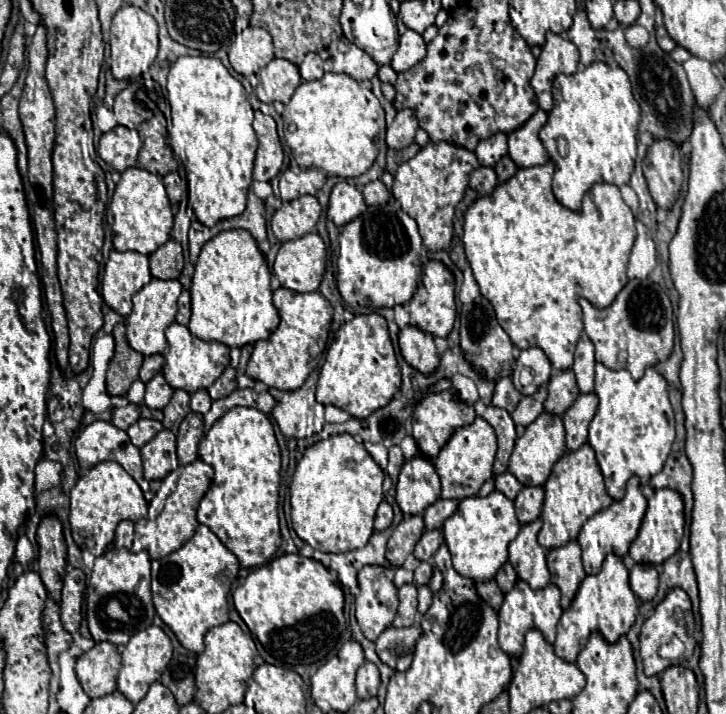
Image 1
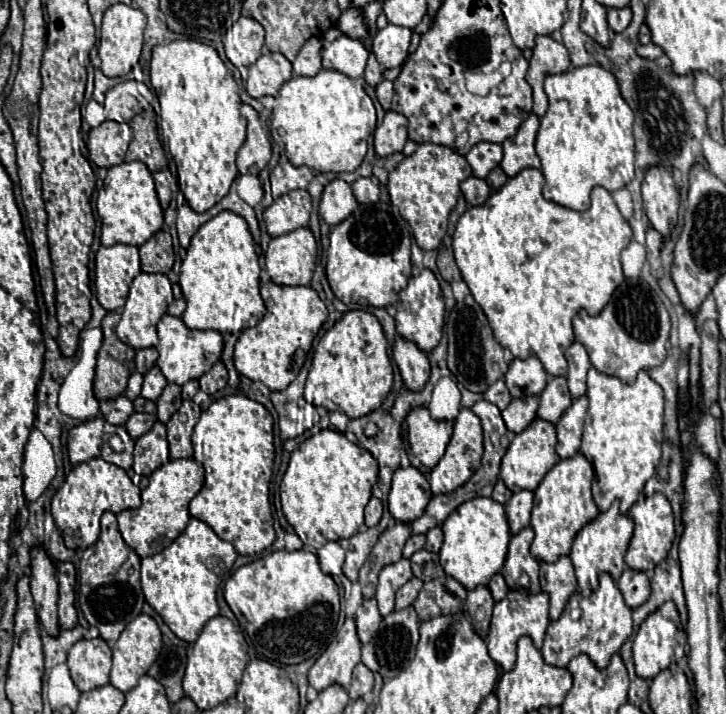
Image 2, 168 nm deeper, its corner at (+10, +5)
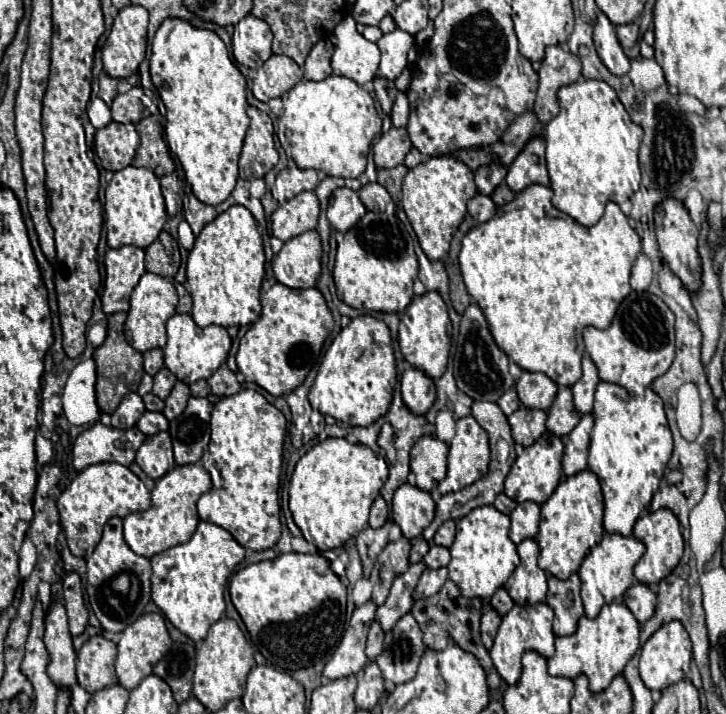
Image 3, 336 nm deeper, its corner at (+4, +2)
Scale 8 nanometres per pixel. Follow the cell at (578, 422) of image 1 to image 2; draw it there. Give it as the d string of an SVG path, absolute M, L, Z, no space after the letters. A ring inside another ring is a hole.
M586 396L574 398L572 406L556 422L556 452L558 452L560 458L570 458L580 450L580 436L582 436L586 408L588 408L588 398Z

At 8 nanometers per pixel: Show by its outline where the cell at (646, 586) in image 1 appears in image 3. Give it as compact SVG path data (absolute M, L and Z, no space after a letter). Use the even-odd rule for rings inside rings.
M634 583L622 597L624 605L632 611L632 615L640 621L646 623L656 609L656 595L648 589L644 583Z

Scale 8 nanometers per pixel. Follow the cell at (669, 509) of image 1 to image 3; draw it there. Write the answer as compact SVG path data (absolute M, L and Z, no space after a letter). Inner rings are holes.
M658 509L654 513L640 517L634 525L634 537L640 543L644 543L644 547L646 547L644 557L634 567L636 579L644 585L660 583L660 579L664 579L664 575L670 575L674 571L674 567L680 563L680 557L684 553L684 539L682 539L682 531L680 531L680 523L678 523L676 515L668 509Z

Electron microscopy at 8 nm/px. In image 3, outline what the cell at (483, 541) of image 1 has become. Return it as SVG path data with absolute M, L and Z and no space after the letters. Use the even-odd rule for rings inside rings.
M488 505L488 507L476 507L456 525L458 533L450 547L452 559L448 563L448 577L460 587L460 593L464 597L468 599L478 597L482 601L488 601L500 587L506 585L508 577L520 563L516 545L508 537L510 517Z

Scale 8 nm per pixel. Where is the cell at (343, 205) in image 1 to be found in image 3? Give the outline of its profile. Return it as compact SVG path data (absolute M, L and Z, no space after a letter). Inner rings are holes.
M340 187L332 193L332 199L326 211L332 229L340 233L346 233L348 229L352 229L364 217L364 213L366 213L366 207L362 205L358 193L348 187Z

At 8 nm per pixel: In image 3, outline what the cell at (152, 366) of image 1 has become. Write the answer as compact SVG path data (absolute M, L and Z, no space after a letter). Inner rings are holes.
M150 349L144 353L144 369L148 375L156 375L164 367L162 349Z

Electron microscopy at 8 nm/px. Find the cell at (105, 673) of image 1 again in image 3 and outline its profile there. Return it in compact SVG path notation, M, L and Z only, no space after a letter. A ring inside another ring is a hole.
M102 635L88 639L78 651L78 685L82 685L88 693L96 693L100 689L112 687L118 683L116 671L116 645Z

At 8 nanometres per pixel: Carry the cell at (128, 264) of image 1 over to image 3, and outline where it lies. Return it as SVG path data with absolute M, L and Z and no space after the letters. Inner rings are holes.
M120 247L108 249L104 257L106 281L102 293L102 309L106 315L128 311L130 293L138 285L144 269L144 249L140 247Z

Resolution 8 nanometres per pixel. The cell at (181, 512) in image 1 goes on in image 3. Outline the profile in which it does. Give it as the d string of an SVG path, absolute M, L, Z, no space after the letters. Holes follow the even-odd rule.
M200 463L174 467L164 477L156 481L156 487L152 489L152 507L144 513L130 513L124 517L124 539L128 547L142 557L152 557L164 549L170 549L174 545L186 543L200 521L196 513L196 501L200 495L204 495L212 487L208 471Z

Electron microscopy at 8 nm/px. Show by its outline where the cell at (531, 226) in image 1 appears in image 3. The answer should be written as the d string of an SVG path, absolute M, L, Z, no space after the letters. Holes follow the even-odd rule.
M530 185L520 191L512 203L506 203L484 225L474 227L462 239L460 269L468 293L484 311L490 333L496 345L520 369L548 375L556 385L572 387L582 375L582 331L592 325L606 329L618 305L628 297L630 271L636 255L640 253L640 237L628 225L626 215L616 203L608 203L602 219L592 227L582 227L566 213L558 211L552 203L552 189L544 185Z

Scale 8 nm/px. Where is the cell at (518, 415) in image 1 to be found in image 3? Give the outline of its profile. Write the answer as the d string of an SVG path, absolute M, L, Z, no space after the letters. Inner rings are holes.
M520 407L508 417L508 423L512 427L512 437L522 447L530 447L546 431L544 421L546 421L544 411L526 409L526 407Z

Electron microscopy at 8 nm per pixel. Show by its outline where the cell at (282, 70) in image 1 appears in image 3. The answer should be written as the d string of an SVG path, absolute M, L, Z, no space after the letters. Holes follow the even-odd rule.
M272 55L256 73L252 93L258 101L282 97L302 81L302 69L286 55Z

